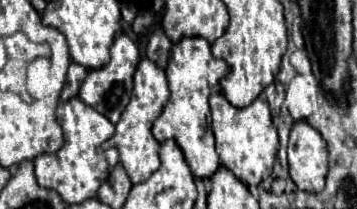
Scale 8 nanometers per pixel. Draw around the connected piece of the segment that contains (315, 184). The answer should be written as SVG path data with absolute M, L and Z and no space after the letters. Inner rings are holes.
M305 119L295 121L291 127L287 153L289 153L289 175L293 183L303 191L319 193L325 187L327 177L327 143L321 137L321 133L317 133L317 129L313 129Z

